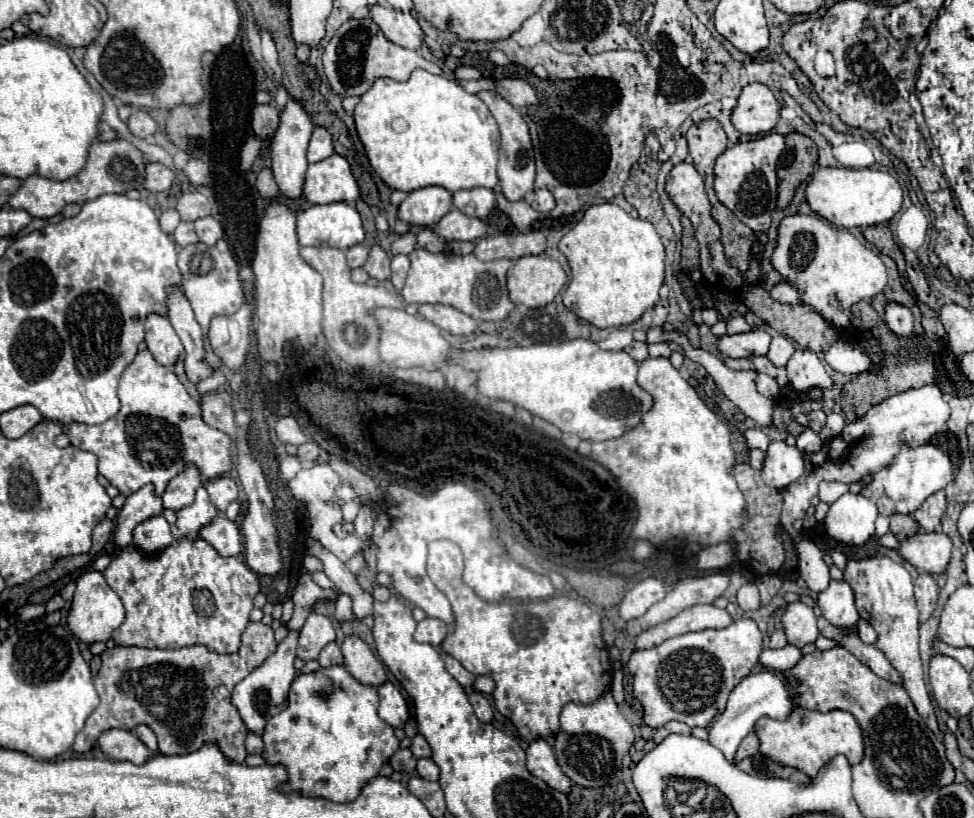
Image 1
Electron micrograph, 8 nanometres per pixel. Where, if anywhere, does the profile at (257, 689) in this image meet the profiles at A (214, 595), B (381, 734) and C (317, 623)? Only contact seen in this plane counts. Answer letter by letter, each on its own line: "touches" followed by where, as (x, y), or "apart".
A: apart
B: touches (283, 708)
C: touches (297, 644)

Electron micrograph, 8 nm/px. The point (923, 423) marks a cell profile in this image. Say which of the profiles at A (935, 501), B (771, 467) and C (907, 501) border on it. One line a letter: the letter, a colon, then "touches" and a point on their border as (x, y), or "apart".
A: apart
B: touches (798, 477)
C: touches (894, 455)

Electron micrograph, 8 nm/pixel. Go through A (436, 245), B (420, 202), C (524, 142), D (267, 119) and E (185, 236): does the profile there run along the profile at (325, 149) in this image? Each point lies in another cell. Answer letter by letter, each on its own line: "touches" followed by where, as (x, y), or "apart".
A: apart
B: apart
C: apart
D: apart
E: apart

